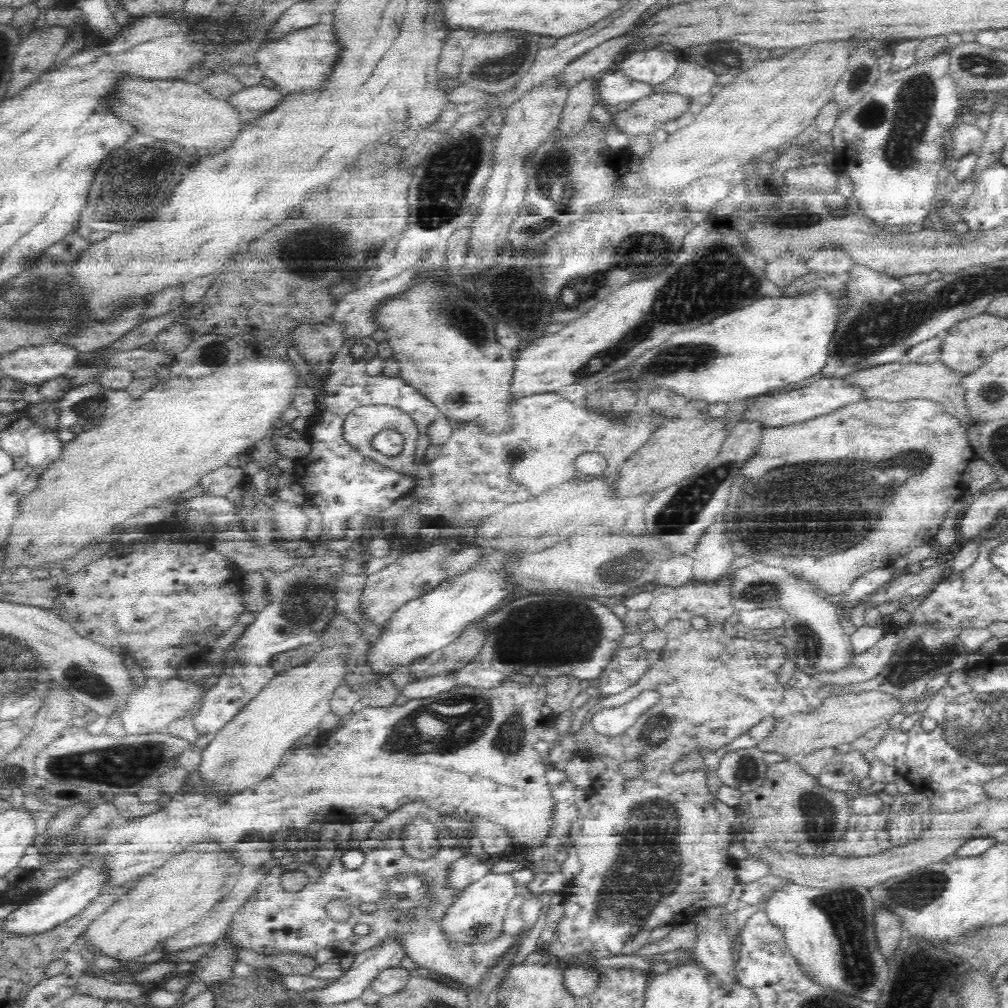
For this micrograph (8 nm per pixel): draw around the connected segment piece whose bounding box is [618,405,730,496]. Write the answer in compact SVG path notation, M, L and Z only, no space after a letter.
M708 405L700 410L695 418L672 418L666 420L662 428L652 432L646 439L644 446L636 450L634 458L624 466L622 480L618 482L620 494L642 494L652 490L662 490L676 480L688 478L696 474L700 468L704 468L712 459L717 457L722 450L724 441L728 438L728 414L720 418L714 418L708 414Z

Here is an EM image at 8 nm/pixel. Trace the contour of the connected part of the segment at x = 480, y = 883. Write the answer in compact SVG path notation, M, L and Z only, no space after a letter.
M486 873L482 878L464 886L452 898L452 904L448 904L444 915L436 922L436 928L440 935L450 945L462 945L471 947L491 943L504 934L504 919L509 908L510 901L517 892L514 879L504 874Z

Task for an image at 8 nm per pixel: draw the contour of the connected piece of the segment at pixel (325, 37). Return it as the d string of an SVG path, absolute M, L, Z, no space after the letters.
M318 24L300 32L294 32L292 36L285 36L282 40L262 44L255 54L259 70L265 78L273 80L280 89L285 92L306 92L316 90L326 82L336 68L336 56L340 58L342 46L332 32L330 26Z

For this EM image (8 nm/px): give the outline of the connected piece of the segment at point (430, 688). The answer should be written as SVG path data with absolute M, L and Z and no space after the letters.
M555 589L553 592L544 592L544 596L540 596L542 592L532 593L532 596L524 596L524 598L513 599L512 602L507 601L494 614L482 622L482 626L488 632L486 644L482 648L482 652L476 656L474 661L471 661L463 668L448 670L434 676L417 676L411 677L410 682L398 691L398 694L406 696L406 698L428 698L428 696L440 695L440 692L451 690L452 688L466 685L468 687L498 687L504 680L507 680L508 675L513 673L534 675L538 674L544 678L557 676L572 676L578 678L578 681L584 680L586 685L593 679L598 678L600 673L608 667L615 654L618 652L620 640L629 634L631 626L624 618L616 616L610 605L600 604L592 598L582 598L580 596L570 596L567 591L558 592Z

